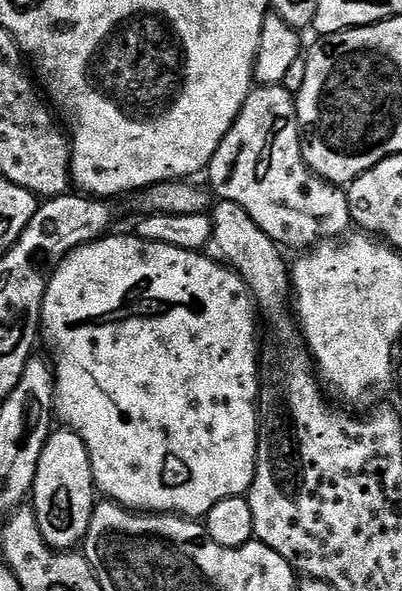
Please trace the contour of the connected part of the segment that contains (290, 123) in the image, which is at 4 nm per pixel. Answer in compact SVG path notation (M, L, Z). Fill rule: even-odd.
M282 85L253 86L234 125L226 137L222 137L214 157L208 162L207 175L215 194L217 191L226 202L241 207L253 219L254 226L266 232L281 248L311 249L323 240L343 236L353 226L347 190L326 182L306 165L300 144L300 122L296 120L296 101Z

